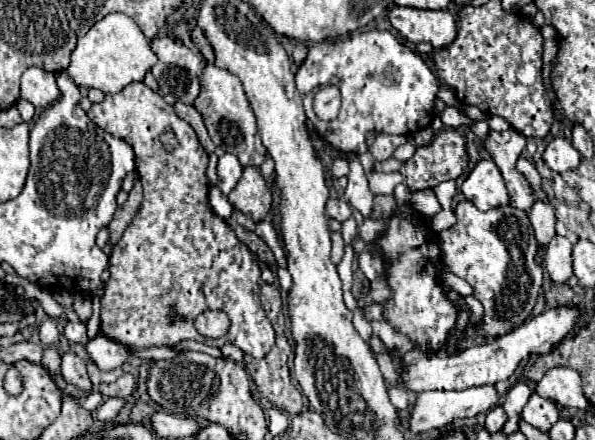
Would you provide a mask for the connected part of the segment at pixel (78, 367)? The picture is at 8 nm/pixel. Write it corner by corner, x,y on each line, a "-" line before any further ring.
65,351
61,355
61,373
63,373
67,383
73,383
83,391
91,389
91,381
87,375
87,369
85,369
85,361
77,353

